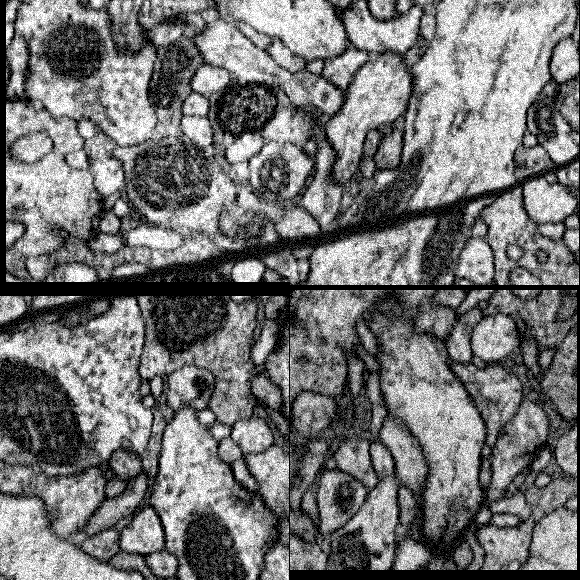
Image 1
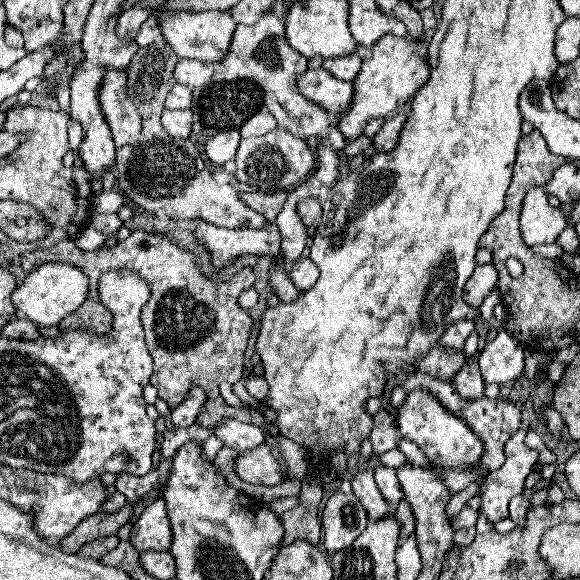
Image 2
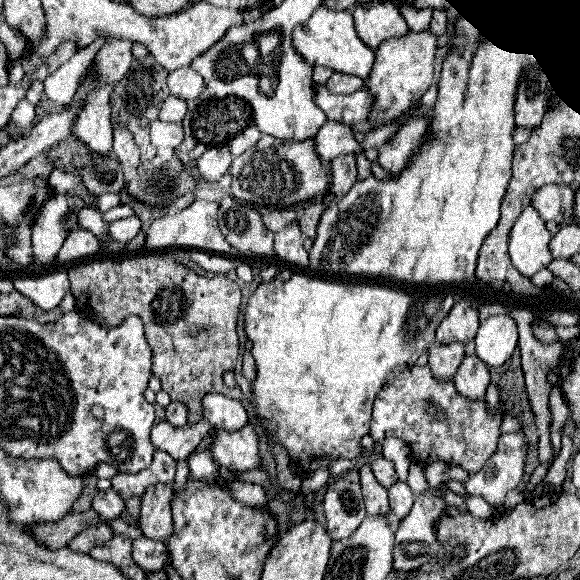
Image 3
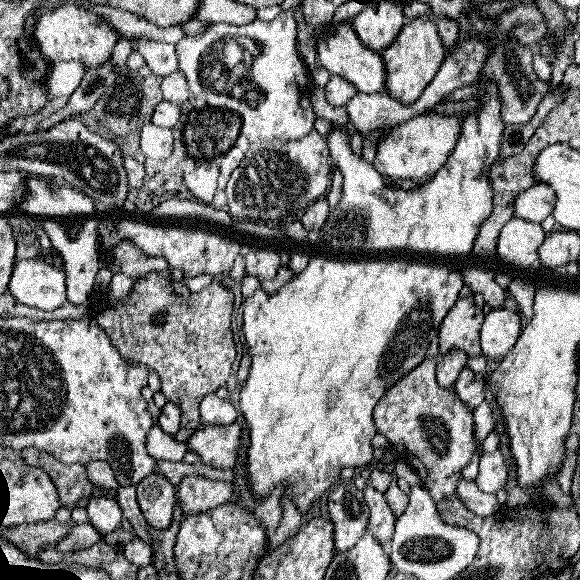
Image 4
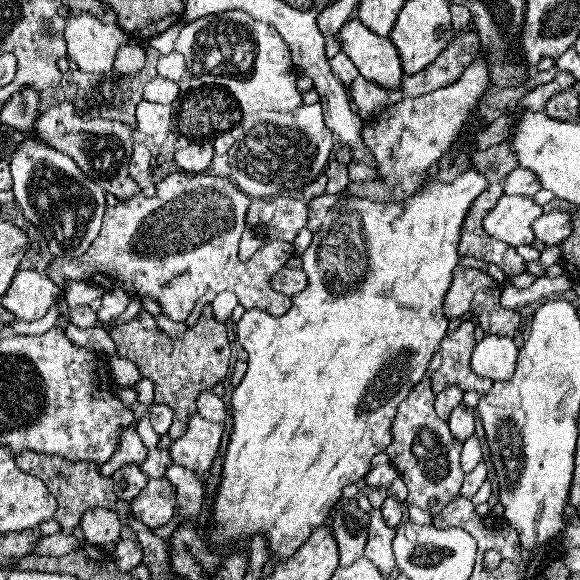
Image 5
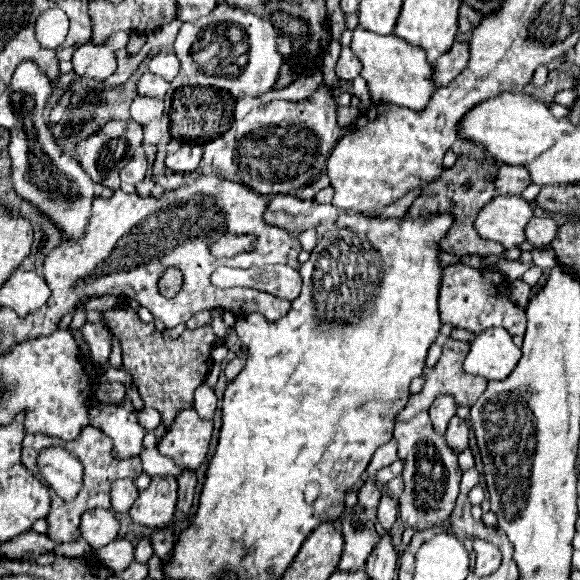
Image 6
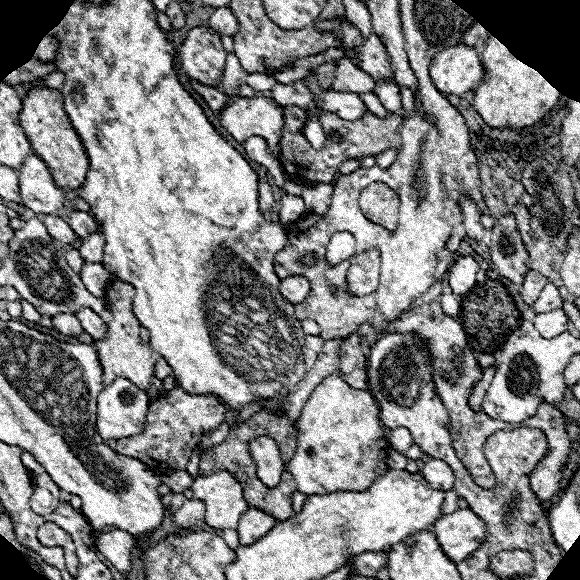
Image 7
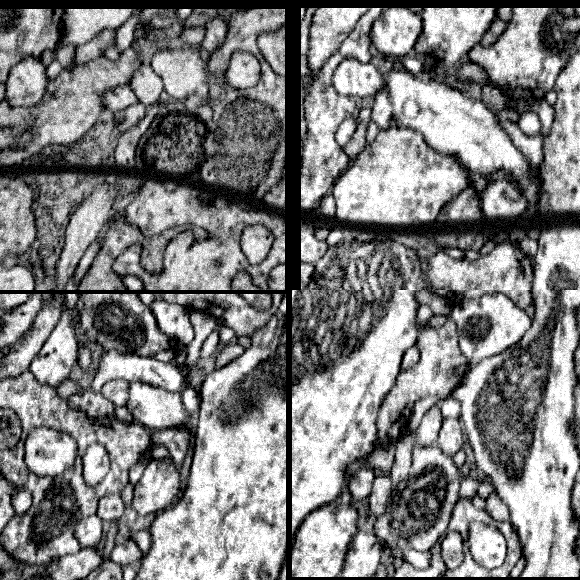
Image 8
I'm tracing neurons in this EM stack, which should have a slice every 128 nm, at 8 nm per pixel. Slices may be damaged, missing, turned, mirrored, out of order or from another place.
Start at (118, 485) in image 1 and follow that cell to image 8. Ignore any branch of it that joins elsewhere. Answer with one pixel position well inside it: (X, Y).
(89, 531)

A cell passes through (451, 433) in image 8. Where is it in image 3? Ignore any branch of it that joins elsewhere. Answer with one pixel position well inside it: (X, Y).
(471, 380)

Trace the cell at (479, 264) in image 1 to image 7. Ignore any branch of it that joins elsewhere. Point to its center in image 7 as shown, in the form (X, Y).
(176, 422)

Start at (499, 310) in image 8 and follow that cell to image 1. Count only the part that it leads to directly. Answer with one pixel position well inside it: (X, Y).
(496, 336)

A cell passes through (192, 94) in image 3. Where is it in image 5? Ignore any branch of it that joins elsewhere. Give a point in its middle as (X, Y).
(172, 67)

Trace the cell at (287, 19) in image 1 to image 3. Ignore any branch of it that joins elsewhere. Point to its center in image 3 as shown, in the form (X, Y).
(329, 39)

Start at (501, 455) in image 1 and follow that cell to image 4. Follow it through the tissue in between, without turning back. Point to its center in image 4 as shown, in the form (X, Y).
(493, 474)

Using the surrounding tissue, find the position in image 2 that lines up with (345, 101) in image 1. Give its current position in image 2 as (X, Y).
(342, 94)

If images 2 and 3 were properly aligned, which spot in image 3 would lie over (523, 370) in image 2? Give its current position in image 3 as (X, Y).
(524, 349)

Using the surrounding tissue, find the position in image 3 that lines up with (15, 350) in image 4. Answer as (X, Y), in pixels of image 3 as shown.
(13, 351)

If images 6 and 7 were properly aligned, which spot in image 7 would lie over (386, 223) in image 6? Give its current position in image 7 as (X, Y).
(285, 407)

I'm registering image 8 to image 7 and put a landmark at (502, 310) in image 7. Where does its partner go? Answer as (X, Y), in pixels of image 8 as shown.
(172, 136)

